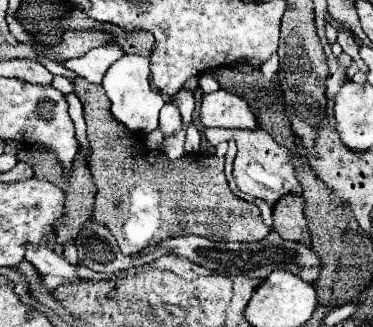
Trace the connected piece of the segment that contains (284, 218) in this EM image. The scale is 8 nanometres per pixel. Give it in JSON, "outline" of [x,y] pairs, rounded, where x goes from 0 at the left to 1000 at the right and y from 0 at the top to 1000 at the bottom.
{"outline":[[[764,596],[732,633],[732,700],[769,737],[802,737],[834,755],[834,725],[823,706],[812,633],[818,615],[807,596]]]}

